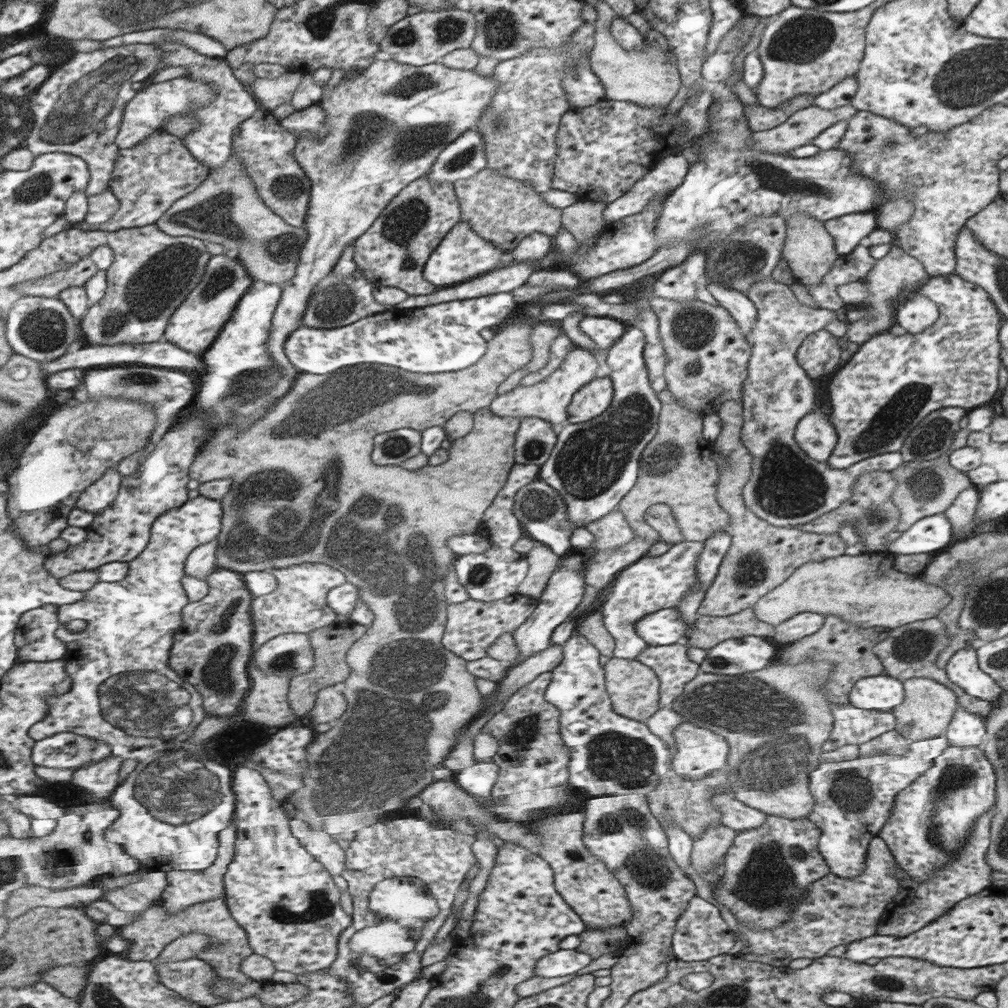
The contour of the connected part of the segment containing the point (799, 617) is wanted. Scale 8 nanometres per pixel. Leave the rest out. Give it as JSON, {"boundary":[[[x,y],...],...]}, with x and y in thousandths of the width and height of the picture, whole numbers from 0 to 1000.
{"boundary":[[[795,607],[785,611],[783,615],[779,615],[777,619],[767,623],[767,631],[763,631],[761,635],[771,635],[771,637],[791,637],[799,631],[809,629],[818,617],[818,611],[813,607]]]}

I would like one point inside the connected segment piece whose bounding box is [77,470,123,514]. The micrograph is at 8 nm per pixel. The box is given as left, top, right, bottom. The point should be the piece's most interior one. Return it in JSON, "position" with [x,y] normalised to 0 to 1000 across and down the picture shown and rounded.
{"position":[99,492]}

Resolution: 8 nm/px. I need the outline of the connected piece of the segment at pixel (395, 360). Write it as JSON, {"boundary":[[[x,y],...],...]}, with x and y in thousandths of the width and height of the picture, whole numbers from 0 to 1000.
{"boundary":[[[499,290],[499,292],[487,292],[487,294],[467,296],[467,298],[449,298],[441,302],[430,302],[414,308],[384,306],[378,312],[368,312],[366,315],[358,315],[356,319],[340,325],[320,327],[320,325],[309,325],[299,321],[299,325],[285,335],[283,351],[287,353],[289,361],[297,371],[328,371],[336,365],[354,363],[354,361],[382,361],[402,371],[443,371],[443,369],[459,367],[471,361],[471,357],[475,357],[481,351],[483,339],[477,337],[473,329],[479,325],[491,327],[495,319],[507,313],[509,304],[513,302],[509,298],[511,296],[505,290]]]}

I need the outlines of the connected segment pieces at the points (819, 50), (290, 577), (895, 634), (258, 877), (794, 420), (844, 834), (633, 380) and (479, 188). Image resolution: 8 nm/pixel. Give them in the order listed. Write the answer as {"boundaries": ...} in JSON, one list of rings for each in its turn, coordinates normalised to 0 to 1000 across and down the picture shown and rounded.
{"boundaries":[[[[868,2],[856,10],[832,14],[783,4],[757,28],[757,38],[753,38],[751,44],[751,56],[757,65],[757,79],[747,87],[751,101],[767,107],[775,101],[783,101],[791,93],[807,93],[811,97],[838,77],[848,75],[858,56],[858,26],[866,16],[866,10],[874,6],[876,2]]],[[[295,560],[287,563],[269,565],[275,573],[275,585],[265,591],[255,591],[251,595],[251,615],[255,623],[255,645],[265,641],[269,635],[283,629],[311,629],[318,623],[324,623],[336,615],[336,607],[326,601],[324,591],[330,583],[340,581],[346,573],[324,562],[324,560]]],[[[922,613],[922,615],[910,615],[910,617],[902,617],[896,619],[892,623],[886,623],[880,627],[880,633],[870,637],[870,641],[866,643],[870,655],[874,655],[876,659],[876,669],[880,669],[886,675],[892,675],[894,679],[898,679],[898,675],[906,675],[906,673],[922,673],[941,685],[945,685],[949,688],[949,692],[953,692],[953,700],[957,706],[961,708],[971,708],[973,712],[979,712],[981,704],[983,704],[983,696],[971,694],[967,690],[957,688],[957,685],[947,685],[947,681],[938,673],[938,665],[930,663],[930,651],[945,637],[945,631],[941,629],[941,623],[938,621],[936,615]]],[[[237,760],[231,768],[231,784],[235,788],[235,808],[233,808],[233,817],[235,817],[235,851],[233,855],[227,859],[227,865],[223,867],[223,889],[225,889],[225,895],[227,895],[227,905],[231,905],[231,911],[235,913],[237,919],[241,919],[247,927],[247,937],[251,940],[251,944],[255,948],[261,948],[261,950],[267,950],[273,954],[273,960],[275,962],[285,962],[285,964],[291,964],[295,968],[303,968],[303,966],[314,966],[314,964],[320,964],[320,962],[326,962],[336,946],[338,946],[338,931],[342,927],[342,923],[346,923],[350,919],[350,907],[344,907],[338,899],[338,881],[330,875],[328,871],[328,865],[316,855],[313,853],[311,847],[307,847],[299,833],[295,829],[291,829],[289,821],[287,821],[287,808],[281,800],[279,794],[275,794],[271,790],[271,780],[265,778],[265,774],[261,772],[261,768],[257,764],[251,764],[251,762],[245,762],[245,760]]],[[[765,274],[753,276],[745,282],[739,294],[751,308],[749,323],[745,325],[745,355],[741,361],[741,379],[737,383],[737,438],[747,454],[747,472],[737,484],[741,504],[755,516],[769,524],[791,524],[811,516],[814,510],[838,500],[854,474],[870,468],[886,468],[898,456],[892,448],[874,450],[854,456],[842,464],[826,466],[822,458],[807,458],[795,444],[791,444],[789,429],[801,409],[807,407],[807,381],[791,359],[793,343],[799,335],[816,327],[818,321],[830,317],[830,310],[797,304],[789,298],[783,284],[769,280]]],[[[938,730],[926,732],[926,734],[916,734],[916,736],[906,736],[902,740],[902,748],[890,748],[890,750],[850,750],[848,754],[842,756],[814,756],[811,764],[807,764],[803,776],[805,776],[805,788],[809,792],[807,806],[801,810],[813,823],[813,835],[811,843],[818,857],[822,859],[822,867],[836,871],[836,873],[846,873],[854,871],[858,867],[858,847],[862,841],[862,833],[866,833],[874,819],[886,810],[886,798],[888,790],[898,784],[902,778],[906,778],[912,770],[916,770],[928,756],[930,750],[934,750],[941,742],[941,734]]],[[[620,323],[620,331],[604,345],[602,363],[606,365],[606,379],[608,379],[608,401],[600,411],[594,415],[588,415],[584,419],[576,421],[563,421],[553,431],[553,442],[549,442],[549,448],[545,450],[545,456],[541,462],[535,464],[535,478],[545,480],[563,500],[563,512],[568,516],[568,524],[580,524],[584,518],[592,518],[600,514],[604,508],[614,504],[618,498],[616,492],[622,492],[632,474],[634,466],[634,448],[638,442],[652,433],[652,415],[656,411],[656,399],[652,397],[652,391],[648,391],[648,385],[644,383],[642,365],[638,359],[638,345],[640,345],[640,333],[632,323]]],[[[481,167],[463,181],[451,181],[449,185],[457,202],[457,218],[463,218],[477,236],[497,244],[503,250],[525,232],[535,230],[549,236],[557,226],[557,206],[543,202],[539,192],[533,192],[529,185],[519,179],[511,179]]]]}

